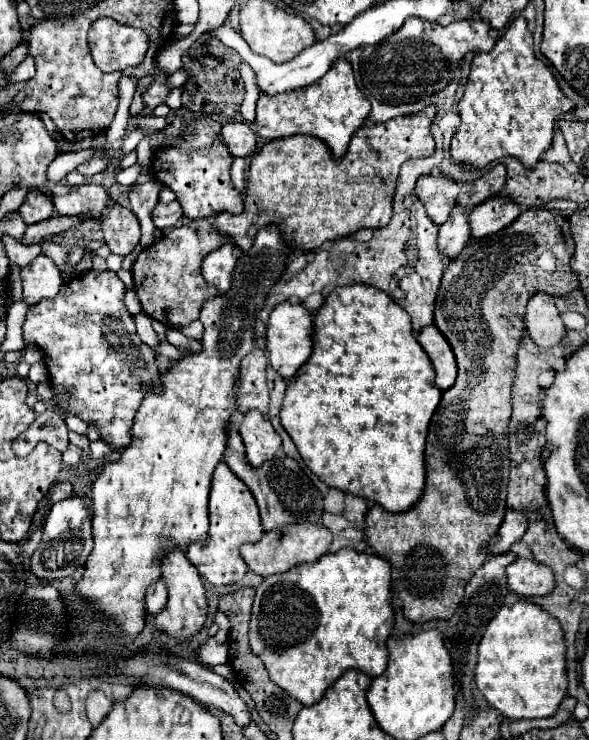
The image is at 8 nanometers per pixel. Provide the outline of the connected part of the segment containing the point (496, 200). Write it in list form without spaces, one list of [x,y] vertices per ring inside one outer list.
[[[499,194],[491,200],[485,200],[483,204],[477,204],[471,210],[469,224],[471,224],[471,236],[483,238],[489,234],[499,232],[507,224],[511,224],[521,214],[521,208],[515,204],[515,200],[507,200],[507,196]]]

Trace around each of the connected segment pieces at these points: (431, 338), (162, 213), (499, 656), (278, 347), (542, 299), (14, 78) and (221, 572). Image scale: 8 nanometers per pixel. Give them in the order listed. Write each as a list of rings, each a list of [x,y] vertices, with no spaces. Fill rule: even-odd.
[[[435,326],[423,328],[417,334],[417,340],[427,352],[427,356],[431,358],[431,364],[435,368],[435,386],[441,392],[445,392],[447,388],[451,388],[457,376],[457,360],[451,346],[447,344],[447,340],[441,336],[441,332]]]
[[[173,200],[169,204],[157,204],[153,210],[153,222],[161,230],[173,228],[183,218],[181,214],[183,214],[183,210],[181,210],[181,204],[177,200]]]
[[[527,600],[501,606],[479,640],[475,684],[487,702],[511,720],[553,716],[567,694],[565,642],[559,622]]]
[[[281,302],[275,306],[275,310],[269,316],[267,322],[267,336],[265,336],[265,348],[269,352],[269,362],[271,368],[281,374],[285,380],[289,380],[301,364],[307,362],[311,356],[311,312],[307,312],[301,304],[291,304],[291,302]]]
[[[537,292],[535,296],[531,296],[523,320],[527,336],[537,346],[549,348],[565,336],[565,324],[559,318],[559,310],[553,302],[553,296],[545,292]]]
[[[27,56],[27,58],[13,70],[13,74],[9,76],[9,82],[25,82],[25,80],[29,80],[29,78],[35,76],[35,71],[35,60],[32,56]]]
[[[223,460],[217,464],[215,474],[213,474],[211,496],[209,496],[209,520],[211,524],[209,524],[207,540],[187,546],[185,554],[207,582],[215,586],[239,582],[243,574],[247,572],[247,564],[241,558],[239,548],[245,542],[259,540],[263,534],[263,528],[261,528],[261,516],[255,504],[255,496],[243,484],[243,480],[239,480],[239,476],[231,472],[231,468]]]

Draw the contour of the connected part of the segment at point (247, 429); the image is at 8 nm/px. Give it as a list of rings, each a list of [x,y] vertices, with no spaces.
[[[249,410],[243,416],[243,422],[239,426],[239,434],[243,438],[245,450],[247,450],[247,460],[257,468],[265,460],[271,460],[281,446],[281,438],[271,426],[271,422],[259,412],[259,410]]]

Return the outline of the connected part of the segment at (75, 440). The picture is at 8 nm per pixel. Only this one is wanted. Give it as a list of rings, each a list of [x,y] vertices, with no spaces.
[[[69,432],[69,442],[71,444],[75,444],[75,446],[79,446],[81,450],[83,450],[83,460],[87,458],[87,454],[89,454],[89,438],[85,436],[85,434],[77,434],[77,432]]]

